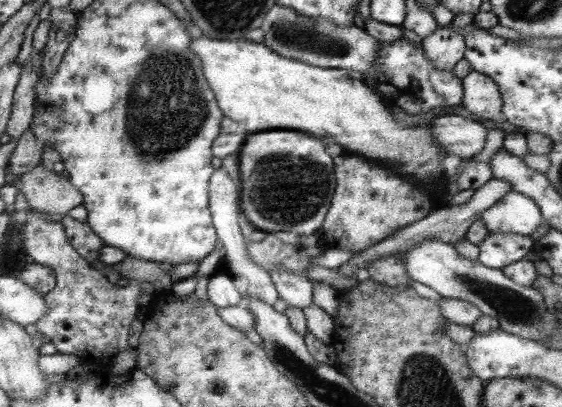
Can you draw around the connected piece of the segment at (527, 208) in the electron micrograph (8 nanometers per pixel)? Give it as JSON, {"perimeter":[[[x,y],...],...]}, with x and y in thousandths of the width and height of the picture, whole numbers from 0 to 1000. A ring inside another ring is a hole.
{"perimeter":[[[906,469],[888,496],[852,531],[868,572],[899,575],[911,570],[940,580],[964,543],[952,499],[938,482]]]}

